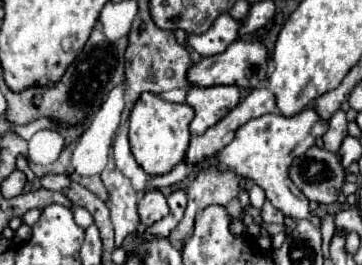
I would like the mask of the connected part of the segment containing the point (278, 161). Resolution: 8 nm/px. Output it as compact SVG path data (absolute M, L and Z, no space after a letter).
M315 108L303 110L301 114L291 118L281 114L259 116L237 128L235 138L219 152L219 162L243 178L255 180L255 184L259 184L265 190L267 200L285 216L293 220L311 220L313 226L319 228L321 218L311 214L309 200L301 194L299 188L293 188L293 182L287 176L287 168L295 156L305 154L315 144L315 140L325 134L327 126L329 122L323 120Z

